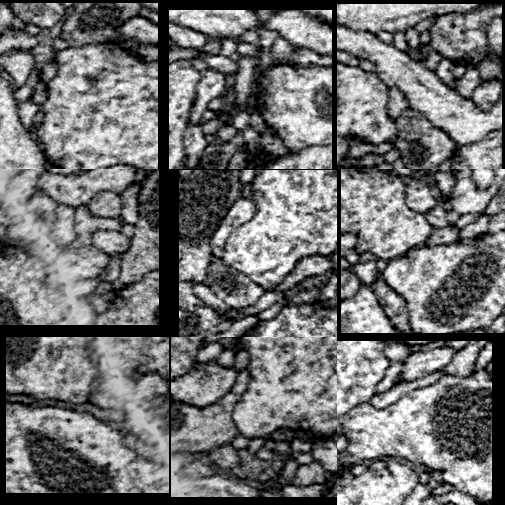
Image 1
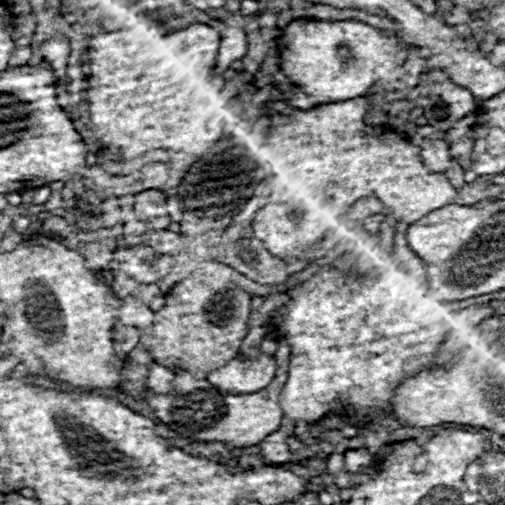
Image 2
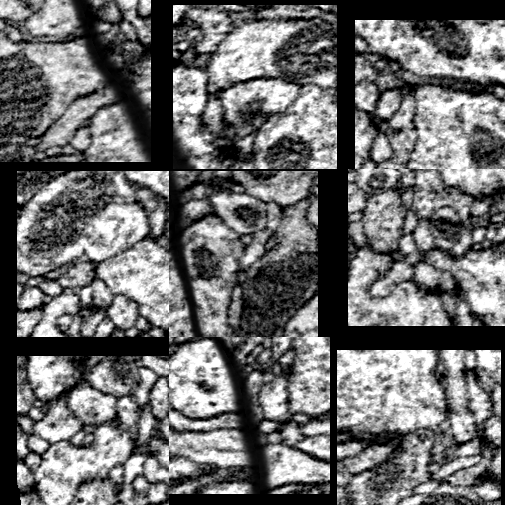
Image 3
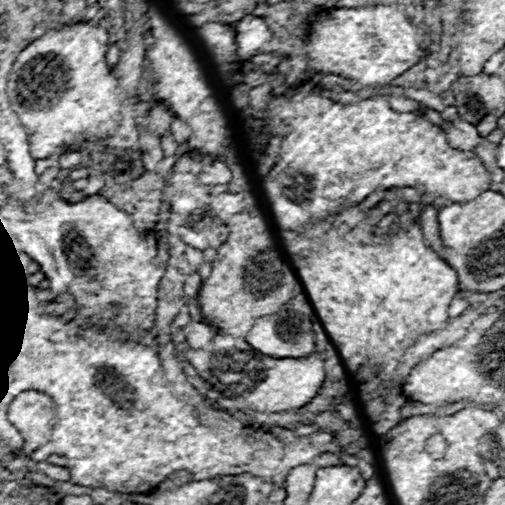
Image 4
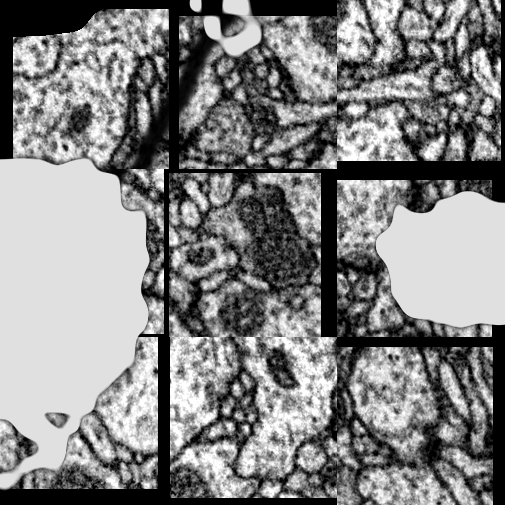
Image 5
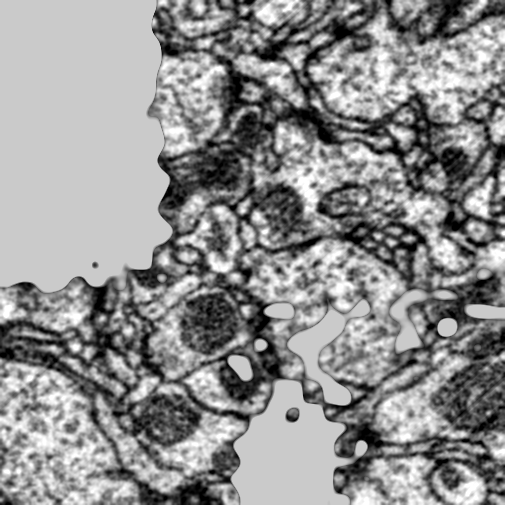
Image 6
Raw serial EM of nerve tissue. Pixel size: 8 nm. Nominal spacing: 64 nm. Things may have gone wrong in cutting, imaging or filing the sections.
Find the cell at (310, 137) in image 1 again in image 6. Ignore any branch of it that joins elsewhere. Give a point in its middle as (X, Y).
(449, 74)

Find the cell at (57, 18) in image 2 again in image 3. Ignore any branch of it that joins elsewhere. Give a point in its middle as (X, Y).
(492, 430)

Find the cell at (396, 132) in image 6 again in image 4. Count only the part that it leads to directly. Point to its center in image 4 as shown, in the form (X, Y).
(451, 73)

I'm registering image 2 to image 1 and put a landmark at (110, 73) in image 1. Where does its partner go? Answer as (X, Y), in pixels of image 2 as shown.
(151, 55)

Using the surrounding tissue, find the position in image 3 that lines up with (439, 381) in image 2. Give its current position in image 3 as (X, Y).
(83, 80)

